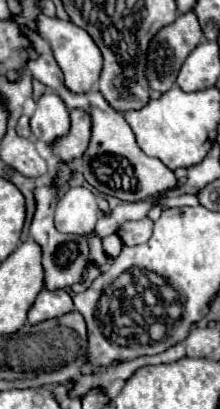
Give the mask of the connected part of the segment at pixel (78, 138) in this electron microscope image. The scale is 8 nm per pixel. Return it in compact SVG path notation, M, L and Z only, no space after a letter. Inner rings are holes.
M71 109L71 129L65 137L53 143L53 153L61 161L73 161L81 157L89 145L91 139L91 115L83 109Z

